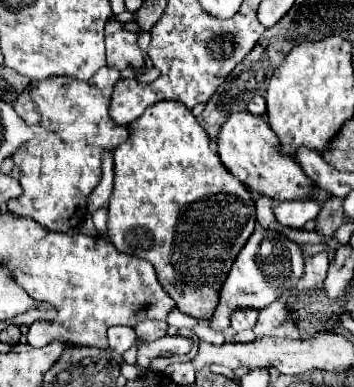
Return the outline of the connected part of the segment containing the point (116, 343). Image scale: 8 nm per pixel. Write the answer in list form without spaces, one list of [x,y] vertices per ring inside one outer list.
[[[111,327],[109,329],[109,347],[123,355],[133,343],[137,341],[137,335],[135,335],[135,329],[133,327]]]

